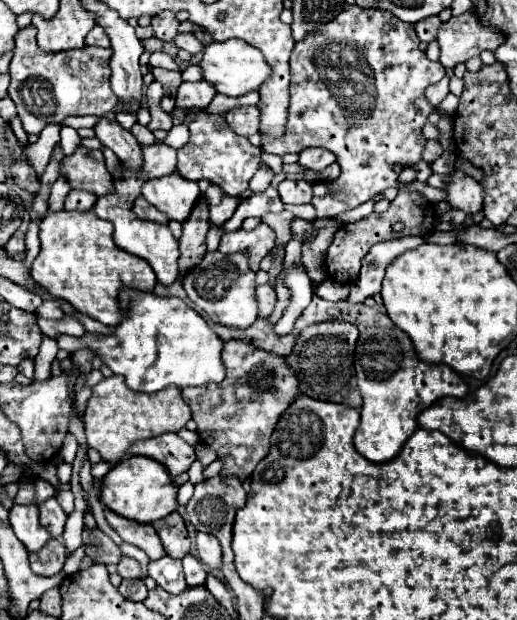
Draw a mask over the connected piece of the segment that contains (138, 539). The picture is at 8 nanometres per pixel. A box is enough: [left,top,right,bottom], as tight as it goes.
[106,509,166,561]

